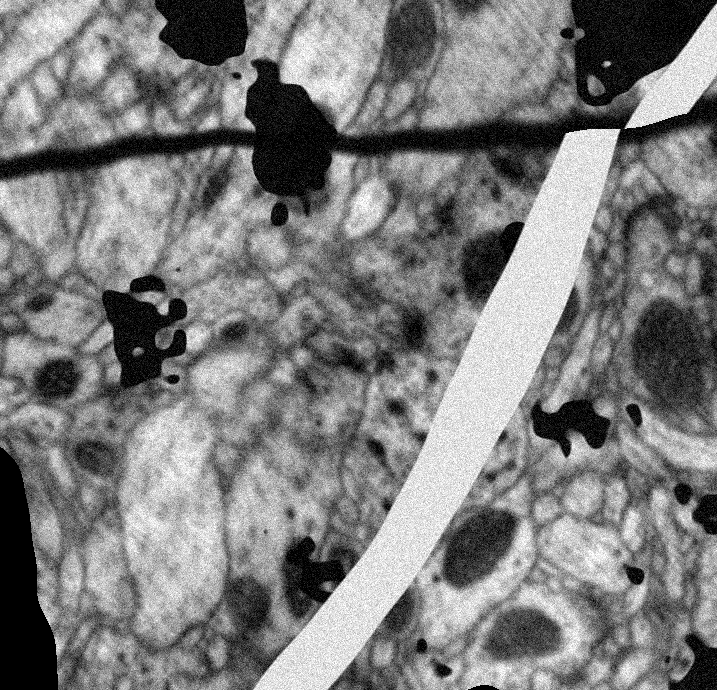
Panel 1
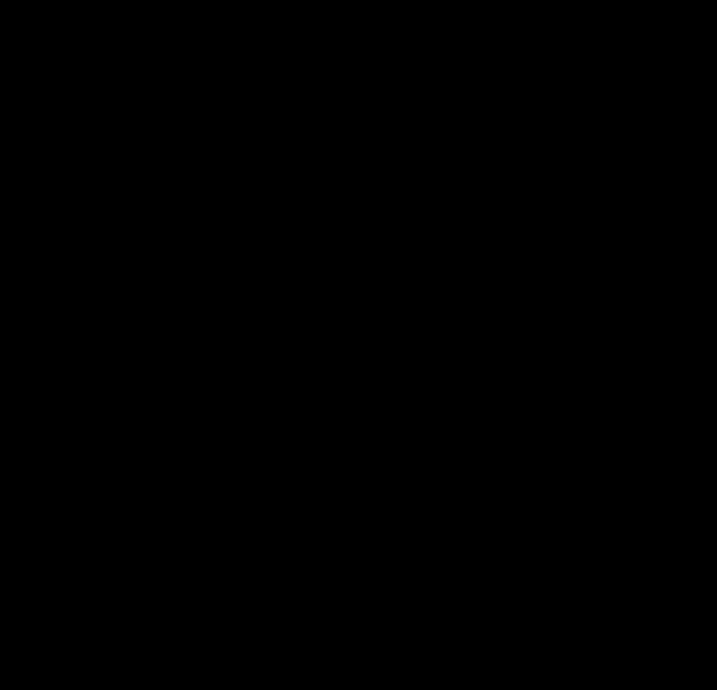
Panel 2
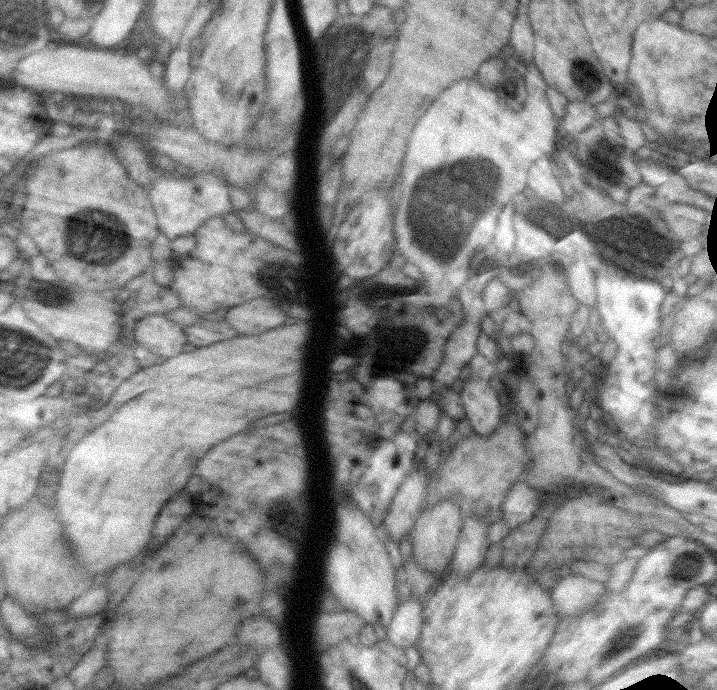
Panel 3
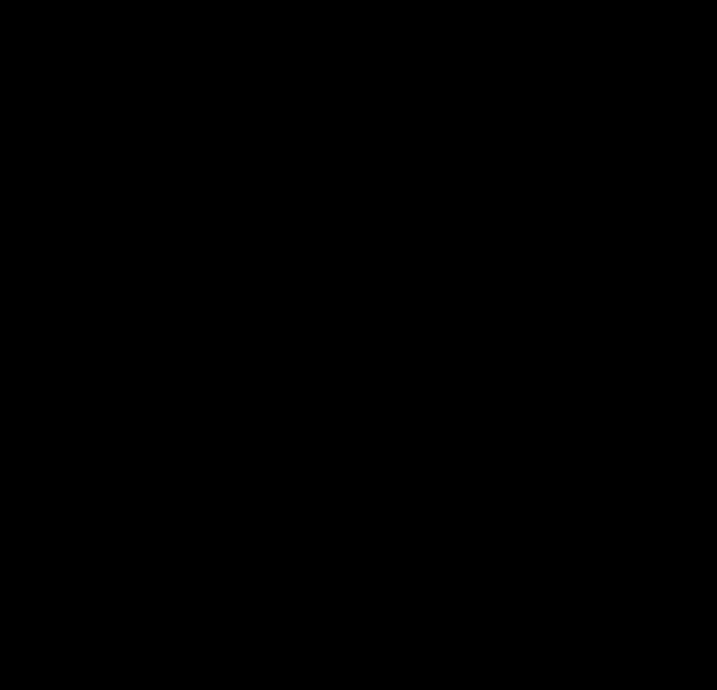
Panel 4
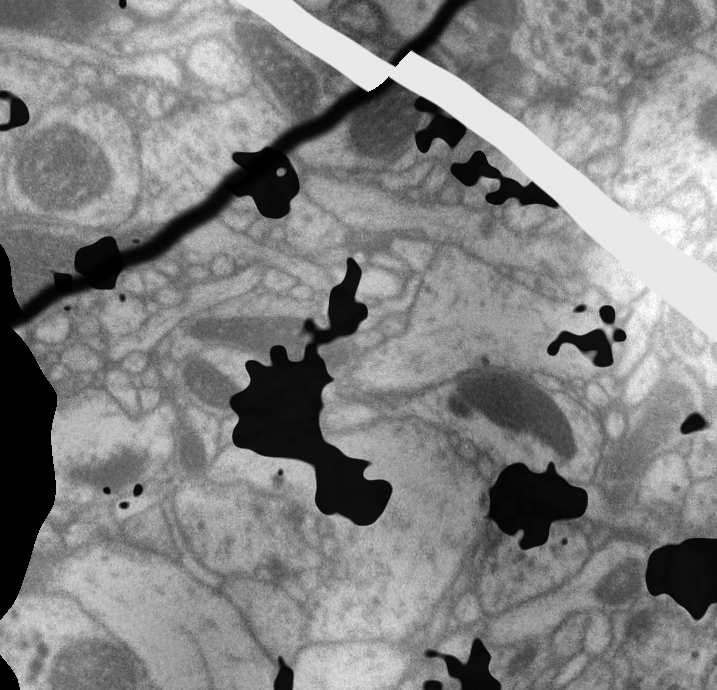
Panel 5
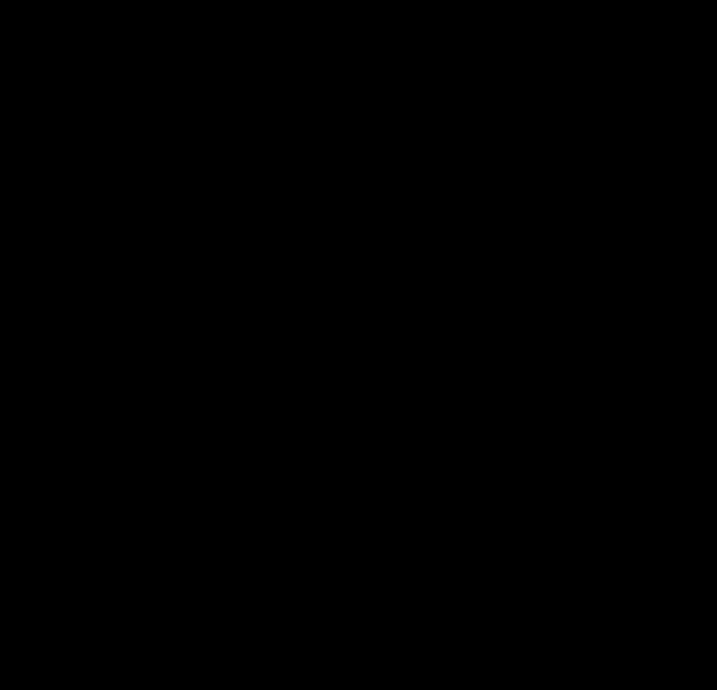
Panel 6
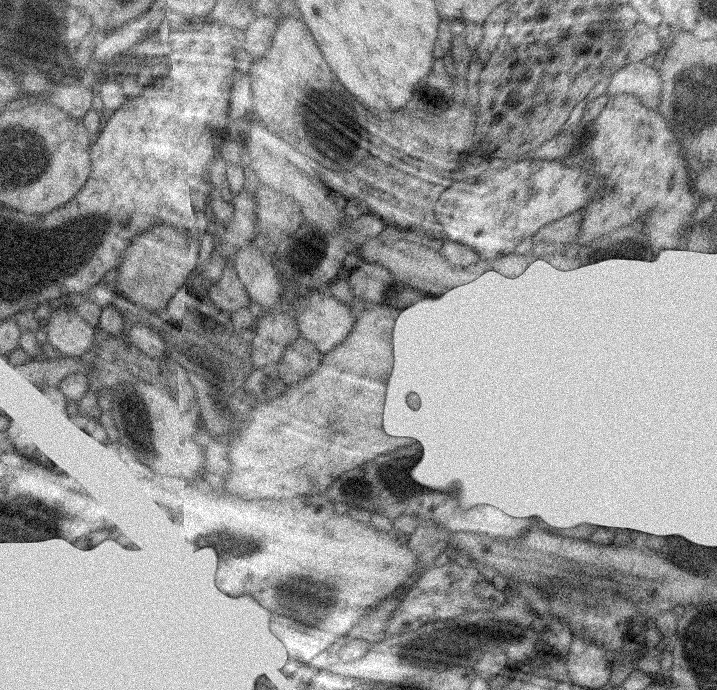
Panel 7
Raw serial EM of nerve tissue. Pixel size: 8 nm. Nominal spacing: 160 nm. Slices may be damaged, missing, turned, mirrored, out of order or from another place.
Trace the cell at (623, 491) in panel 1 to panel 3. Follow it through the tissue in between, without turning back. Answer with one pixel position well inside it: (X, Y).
(404, 628)

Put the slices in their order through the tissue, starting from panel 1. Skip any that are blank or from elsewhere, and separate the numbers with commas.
1, 3, 7, 5

